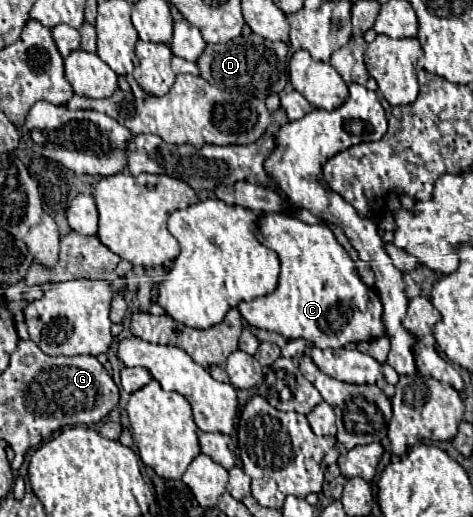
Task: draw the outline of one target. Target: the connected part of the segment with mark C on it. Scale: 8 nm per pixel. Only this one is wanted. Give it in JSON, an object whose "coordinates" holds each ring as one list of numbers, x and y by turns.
{"coordinates":[[270,213,258,215,254,235,278,255,280,277,278,287,270,295,238,303,238,311,250,325,276,331,286,339,304,337,322,349,338,349,346,343,386,335,380,297,360,281,354,261,326,223,308,225,286,213]]}

